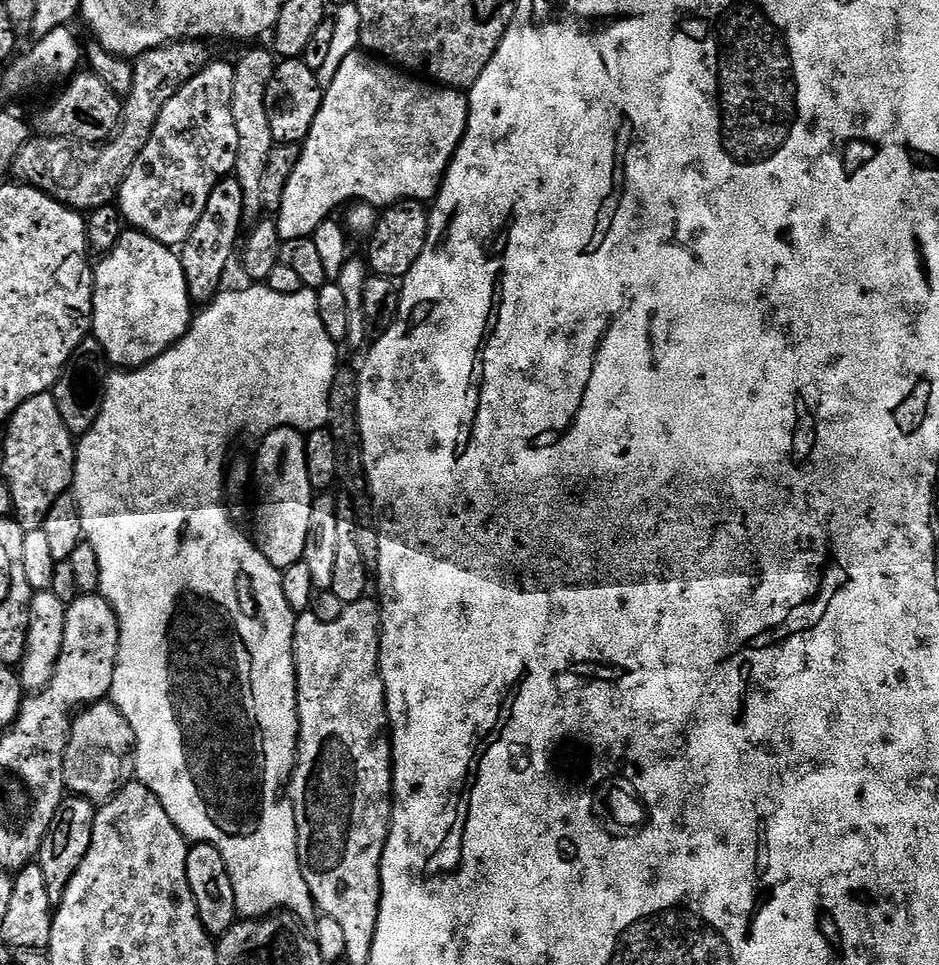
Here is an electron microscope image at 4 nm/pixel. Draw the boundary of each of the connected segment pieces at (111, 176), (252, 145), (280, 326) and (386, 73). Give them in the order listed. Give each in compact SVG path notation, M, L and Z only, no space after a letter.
M172 41L162 47L146 51L135 57L132 69L132 88L123 101L121 125L115 136L107 142L85 144L65 136L41 135L40 140L30 138L12 164L11 175L21 184L30 184L39 192L53 196L59 204L84 214L94 208L107 208L117 199L120 183L126 178L130 166L150 142L162 106L177 89L194 78L210 63L209 48L203 41Z
M252 48L240 61L235 61L234 64L236 77L234 78L232 109L234 110L234 118L240 135L234 176L235 179L240 181L244 191L244 215L248 218L256 215L256 217L259 217L265 211L262 196L263 176L274 147L272 127L268 121L266 90L278 60L269 49L268 52L264 48Z
M260 282L253 283L248 287L252 288L244 288L241 292L221 291L211 300L207 307L195 313L191 328L188 329L187 334L176 345L166 349L161 356L154 358L149 364L144 364L140 368L133 368L131 370L113 371L113 376L110 377L111 375L109 375L103 381L102 410L100 411L98 422L94 422L92 430L86 433L85 436L79 437L76 445L74 495L76 497L76 505L80 511L80 521L82 522L82 530L84 531L83 539L94 550L94 554L98 554L98 570L100 571L99 595L105 596L108 599L120 623L120 649L118 650L118 658L116 659L116 669L114 670L114 682L112 683L110 700L111 703L116 705L116 709L126 718L126 722L131 726L132 733L136 739L134 745L135 779L139 783L147 786L156 795L158 802L162 802L166 814L170 814L170 822L174 822L174 826L178 826L178 830L184 835L185 840L197 844L209 844L210 846L214 846L222 854L222 858L226 862L228 873L232 879L232 885L234 886L236 910L241 917L264 918L269 914L276 914L283 910L285 913L295 914L301 921L308 919L311 921L317 915L318 909L316 903L312 901L310 886L306 886L306 878L300 869L300 855L296 849L296 809L293 808L289 793L286 791L296 767L298 745L300 743L300 715L296 709L296 659L292 653L292 643L296 640L296 621L298 616L286 602L286 594L282 594L281 569L277 568L268 559L267 555L260 551L255 543L251 544L236 529L235 522L228 517L228 508L224 505L224 496L226 497L226 465L229 463L228 447L231 446L232 439L235 436L240 436L243 432L249 432L250 435L257 435L256 437L259 437L265 432L272 432L275 428L298 428L301 433L307 434L314 431L315 428L329 427L332 419L332 415L330 414L330 386L334 382L334 374L338 367L338 361L336 361L336 348L338 348L338 344L337 341L330 338L330 334L326 334L326 326L322 326L322 318L318 314L318 298L313 289L304 287L298 293L282 294L276 293L270 287Z
M364 50L346 54L338 74L327 81L324 101L312 131L300 149L300 160L285 187L284 201L292 219L292 236L311 237L339 204L371 204L383 210L402 200L435 201L452 155L468 125L468 98L463 91L425 82Z

